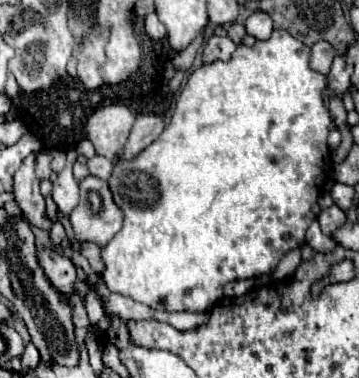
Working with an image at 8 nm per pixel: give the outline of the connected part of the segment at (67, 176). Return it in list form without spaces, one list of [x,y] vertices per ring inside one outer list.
[[[70,150],[66,154],[66,167],[54,179],[52,199],[56,201],[58,209],[68,215],[78,205],[78,185],[73,175],[73,165],[78,158],[78,153]]]

